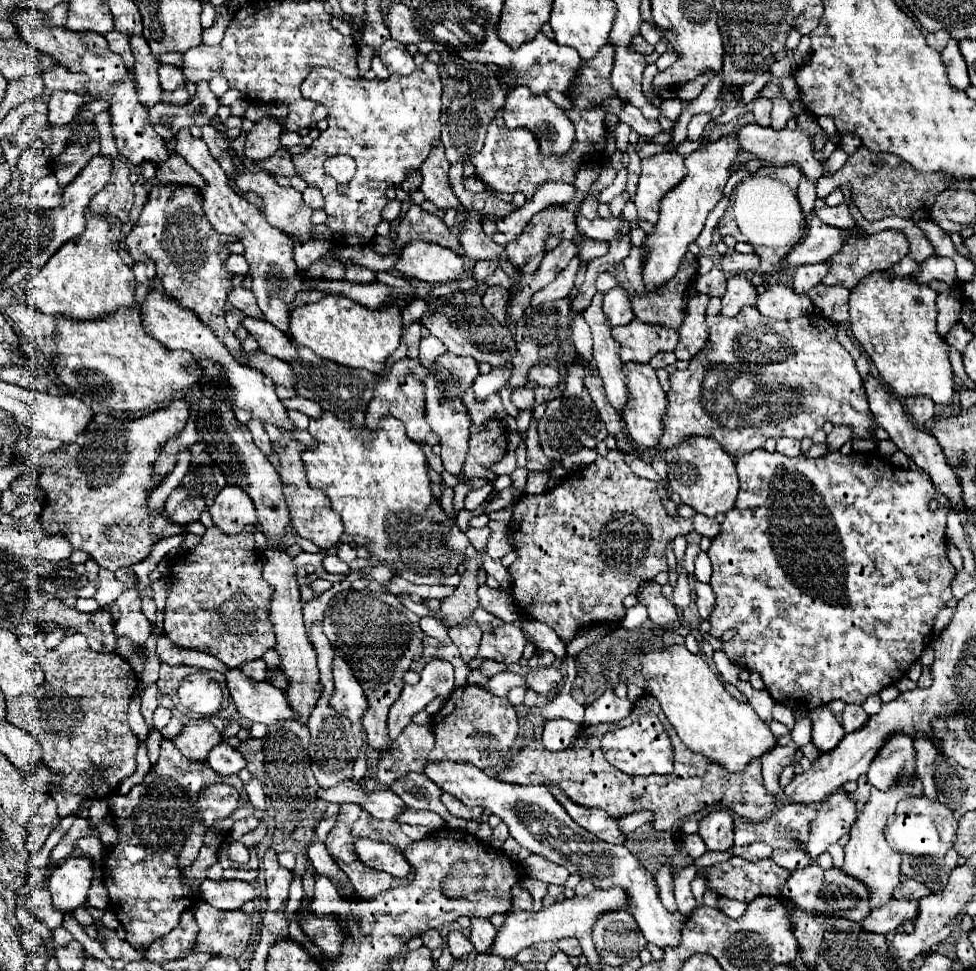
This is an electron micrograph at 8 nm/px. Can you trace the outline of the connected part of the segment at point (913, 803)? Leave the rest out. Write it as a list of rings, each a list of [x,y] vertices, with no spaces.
[[[918,797],[918,799],[900,801],[896,813],[892,815],[892,821],[888,821],[888,829],[884,829],[884,835],[890,847],[900,853],[944,857],[946,851],[956,841],[956,827],[958,827],[958,821],[946,805],[938,801],[930,801],[926,797]]]

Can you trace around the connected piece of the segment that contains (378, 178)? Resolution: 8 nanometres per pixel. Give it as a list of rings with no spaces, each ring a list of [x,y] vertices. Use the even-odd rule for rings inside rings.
[[[426,61],[422,67],[416,67],[406,77],[390,75],[388,79],[348,79],[332,69],[314,69],[312,75],[306,77],[302,85],[302,95],[306,99],[312,99],[316,103],[322,103],[328,109],[328,129],[320,133],[320,137],[300,155],[292,155],[294,167],[298,175],[306,181],[306,185],[318,187],[324,195],[324,211],[328,219],[324,225],[332,233],[334,243],[342,245],[368,245],[376,237],[376,227],[382,221],[380,211],[388,203],[386,191],[392,185],[400,185],[406,171],[418,171],[420,161],[428,157],[432,151],[432,141],[440,139],[440,97],[442,97],[442,85],[438,67],[430,61]],[[336,155],[350,155],[356,161],[356,175],[348,183],[338,183],[324,171],[324,161],[328,157]]]

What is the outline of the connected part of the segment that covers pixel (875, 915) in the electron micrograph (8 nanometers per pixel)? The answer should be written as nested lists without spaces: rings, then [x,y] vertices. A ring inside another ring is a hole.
[[[892,899],[890,905],[874,909],[870,917],[862,921],[864,929],[870,933],[896,933],[906,921],[914,921],[918,917],[918,903],[916,901],[896,901]]]

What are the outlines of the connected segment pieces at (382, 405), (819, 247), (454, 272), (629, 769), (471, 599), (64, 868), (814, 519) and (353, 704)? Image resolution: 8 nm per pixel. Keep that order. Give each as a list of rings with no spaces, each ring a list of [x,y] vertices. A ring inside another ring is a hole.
[[[400,359],[392,365],[390,373],[382,379],[376,379],[374,383],[374,399],[370,403],[370,407],[366,410],[366,425],[369,429],[377,429],[380,421],[384,419],[384,415],[396,417],[404,423],[406,427],[406,437],[414,443],[426,443],[426,445],[438,445],[436,435],[432,433],[432,429],[428,429],[428,423],[424,421],[424,377],[426,377],[426,367],[420,365],[418,359]]]
[[[818,217],[810,221],[810,231],[804,243],[800,243],[796,249],[792,249],[784,259],[782,265],[786,265],[790,271],[804,263],[822,263],[828,261],[832,255],[836,255],[848,237],[868,237],[868,233],[854,225],[852,229],[838,229],[832,225],[822,223]]]
[[[430,241],[406,243],[394,267],[406,277],[426,283],[456,281],[464,273],[464,261],[452,249]]]
[[[644,713],[644,715],[640,715],[640,719],[636,723],[608,731],[600,741],[600,749],[612,767],[616,767],[628,775],[654,775],[654,773],[666,775],[666,773],[672,773],[672,761],[674,761],[672,741],[666,735],[664,725],[660,723],[660,719],[654,713]]]
[[[476,553],[474,557],[466,557],[464,559],[464,573],[462,573],[462,581],[456,587],[452,597],[446,597],[442,601],[442,613],[444,613],[444,623],[448,625],[462,625],[466,623],[474,609],[480,607],[476,589],[478,589],[478,571],[482,569],[482,553]]]
[[[88,857],[64,859],[48,879],[54,905],[64,913],[74,911],[86,901],[92,877],[92,861]]]
[[[756,449],[756,453],[746,453],[744,457],[738,457],[736,469],[740,475],[738,499],[734,503],[734,509],[726,513],[722,531],[718,537],[712,539],[712,547],[708,551],[714,567],[710,585],[716,593],[716,609],[710,617],[710,635],[720,639],[726,631],[734,631],[734,635],[724,641],[724,653],[728,655],[728,659],[742,669],[758,671],[776,703],[802,711],[816,709],[834,699],[860,705],[868,695],[880,693],[880,689],[902,679],[910,665],[918,661],[922,651],[930,645],[934,619],[946,607],[946,601],[952,599],[950,583],[956,575],[956,569],[946,557],[944,529],[950,503],[946,497],[936,493],[936,487],[932,485],[928,473],[918,469],[896,469],[896,465],[884,461],[884,457],[876,457],[876,453],[840,455],[836,451],[818,459],[806,459],[804,455],[788,459],[780,453],[768,453],[764,449]],[[932,499],[942,503],[936,511],[930,509]]]
[[[334,653],[332,677],[334,693],[330,697],[330,707],[348,717],[352,723],[358,723],[364,717],[364,711],[368,709],[366,697],[358,679],[354,677],[352,669],[348,669],[348,663],[340,657],[340,653]]]

